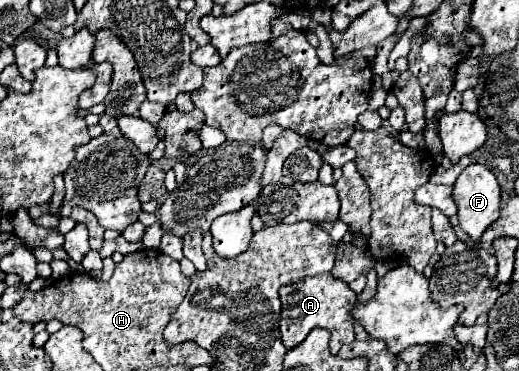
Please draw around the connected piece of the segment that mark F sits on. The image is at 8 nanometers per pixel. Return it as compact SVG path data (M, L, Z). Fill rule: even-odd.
M470 163L460 173L460 177L454 183L452 199L458 207L460 229L464 233L468 233L474 241L478 241L478 237L484 233L484 229L500 217L500 185L498 185L494 173L482 163Z

